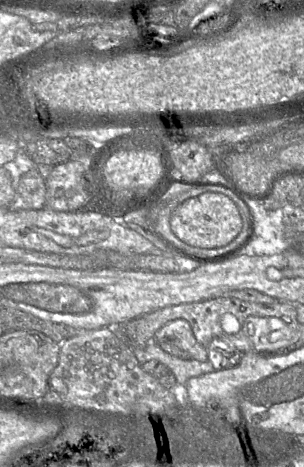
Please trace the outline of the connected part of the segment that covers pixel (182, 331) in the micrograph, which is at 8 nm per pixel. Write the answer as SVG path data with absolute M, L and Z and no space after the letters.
M184 319L168 322L156 332L154 339L159 346L161 343L172 343L187 351L190 359L208 361L207 347L198 342L191 325Z

